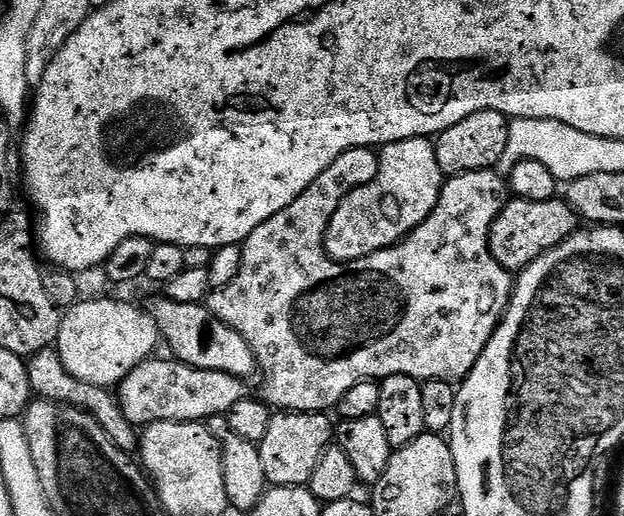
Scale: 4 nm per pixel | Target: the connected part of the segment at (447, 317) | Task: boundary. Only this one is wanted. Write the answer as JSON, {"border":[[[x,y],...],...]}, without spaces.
{"border":[[[350,148],[344,154],[340,154],[340,158],[336,158],[336,162],[332,162],[332,166],[328,166],[328,170],[324,170],[324,174],[320,174],[320,178],[316,178],[316,182],[312,182],[312,186],[308,186],[308,190],[304,190],[304,194],[300,194],[300,198],[296,198],[296,202],[284,206],[284,210],[280,210],[280,214],[272,214],[272,218],[268,218],[268,222],[264,222],[260,226],[256,226],[256,230],[252,230],[250,237],[241,243],[240,274],[236,274],[236,278],[232,278],[232,282],[228,282],[228,286],[213,289],[208,297],[211,314],[220,318],[220,322],[232,326],[232,330],[240,333],[248,342],[250,349],[254,351],[254,357],[258,359],[260,377],[262,376],[260,396],[270,405],[271,409],[329,413],[331,410],[337,409],[340,398],[344,398],[344,394],[348,394],[348,390],[352,390],[352,386],[356,386],[356,382],[361,380],[381,381],[387,376],[396,374],[411,376],[419,382],[423,380],[461,382],[476,366],[484,346],[488,346],[492,334],[502,321],[502,315],[506,313],[506,307],[510,305],[510,298],[514,294],[515,277],[504,266],[500,266],[500,262],[496,262],[490,249],[490,231],[494,225],[494,219],[512,198],[507,177],[503,173],[501,176],[501,171],[498,170],[485,168],[479,172],[465,172],[459,176],[449,177],[443,183],[442,193],[436,202],[436,210],[432,210],[432,214],[428,214],[428,218],[423,224],[416,226],[416,230],[412,230],[392,248],[385,248],[376,254],[368,254],[368,258],[360,258],[347,264],[338,263],[326,253],[326,231],[332,222],[332,214],[336,214],[336,206],[340,206],[340,202],[344,202],[344,198],[349,192],[372,182],[372,178],[376,178],[377,169],[378,152],[375,149]]]}

